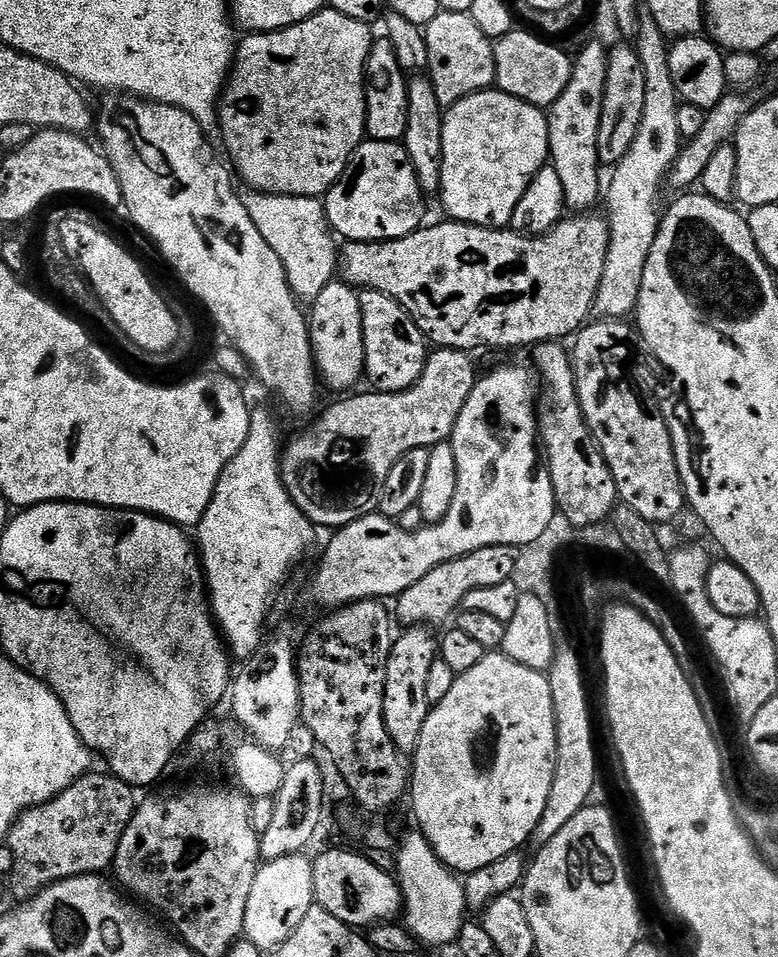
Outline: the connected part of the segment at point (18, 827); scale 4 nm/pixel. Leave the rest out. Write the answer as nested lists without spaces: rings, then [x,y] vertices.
[[[93,770],[88,775],[78,778],[62,794],[37,808],[28,808],[19,818],[16,825],[8,832],[7,846],[14,854],[14,868],[10,875],[12,892],[17,901],[23,902],[37,896],[44,888],[49,888],[57,880],[75,876],[94,876],[104,874],[113,867],[118,842],[130,818],[138,807],[138,792],[132,785],[122,782],[107,771]]]

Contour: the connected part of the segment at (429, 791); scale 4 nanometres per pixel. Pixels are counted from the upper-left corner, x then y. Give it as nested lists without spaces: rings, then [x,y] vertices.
[[[502,650],[485,651],[482,662],[478,662],[478,666],[471,670],[459,673],[454,686],[450,686],[450,694],[446,694],[442,702],[431,705],[426,722],[422,726],[418,746],[410,760],[410,801],[412,800],[412,812],[420,823],[417,824],[418,831],[428,839],[436,857],[453,872],[467,874],[474,870],[482,870],[482,866],[490,866],[490,862],[506,858],[506,854],[521,851],[525,847],[523,844],[527,845],[531,841],[542,818],[542,810],[546,810],[550,786],[554,786],[555,769],[556,715],[547,675],[538,670],[530,670],[530,666],[522,666],[522,662],[514,662],[514,658],[510,658]]]

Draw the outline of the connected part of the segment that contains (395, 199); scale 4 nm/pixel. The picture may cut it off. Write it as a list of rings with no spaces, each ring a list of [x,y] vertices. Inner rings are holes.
[[[365,139],[354,150],[348,159],[346,170],[340,180],[323,197],[324,213],[328,215],[328,223],[337,237],[345,236],[348,242],[379,242],[381,240],[397,240],[409,236],[421,227],[424,216],[425,193],[420,190],[420,183],[414,174],[414,166],[408,157],[403,143],[395,140]]]

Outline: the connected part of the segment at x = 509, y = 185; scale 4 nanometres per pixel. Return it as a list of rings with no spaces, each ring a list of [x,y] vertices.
[[[499,90],[475,92],[473,96],[462,98],[457,104],[451,105],[444,112],[444,125],[442,126],[442,158],[440,159],[440,191],[438,199],[440,199],[441,206],[448,211],[446,213],[447,219],[457,220],[459,224],[473,224],[474,226],[482,226],[483,228],[507,229],[512,222],[514,206],[518,206],[518,202],[522,198],[522,194],[528,189],[530,182],[536,177],[537,173],[546,167],[549,160],[548,117],[545,109],[535,108],[533,104],[527,104],[525,100],[519,100]]]

